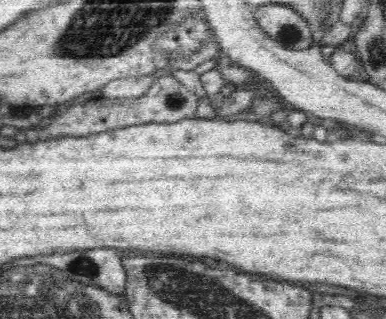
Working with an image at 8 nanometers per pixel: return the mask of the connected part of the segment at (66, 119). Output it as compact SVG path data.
M172 75L162 76L150 84L150 89L138 98L102 97L87 101L83 105L70 105L65 111L57 111L51 123L37 133L38 140L60 137L87 137L107 130L127 126L143 125L150 122L171 123L196 118L196 108L200 97L185 88Z

